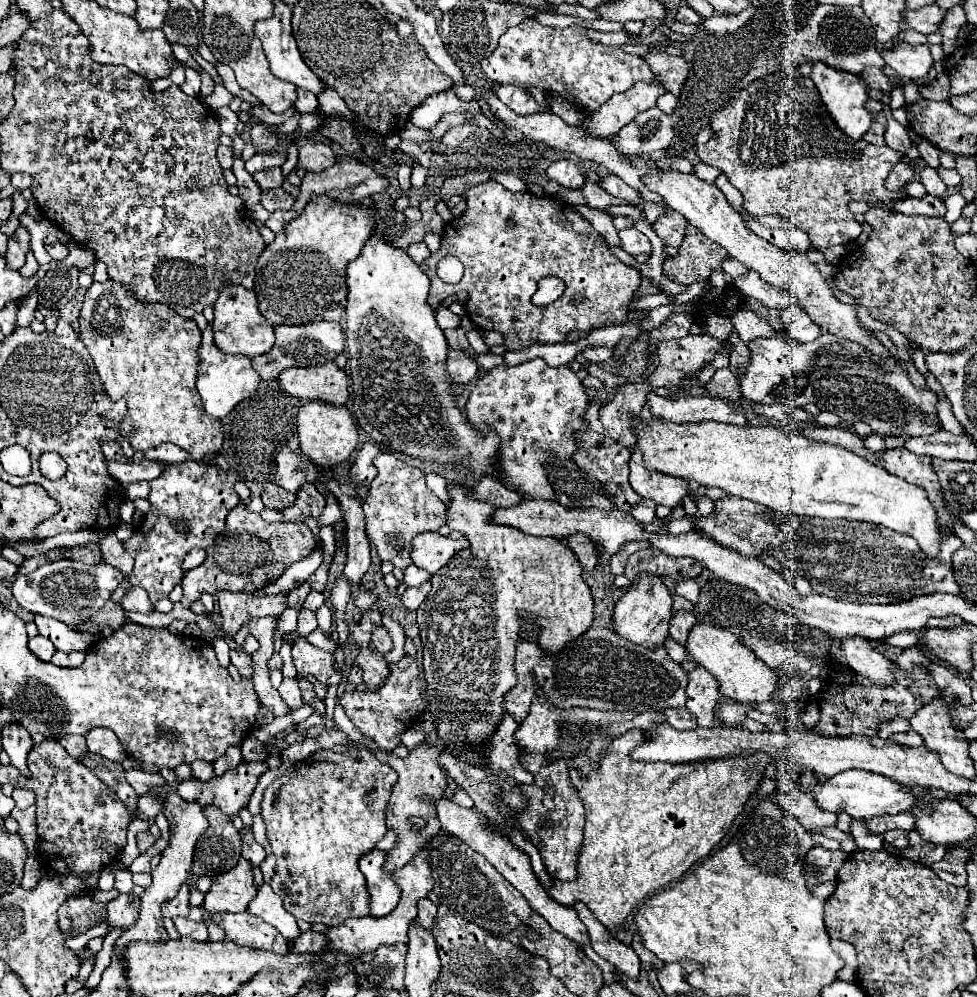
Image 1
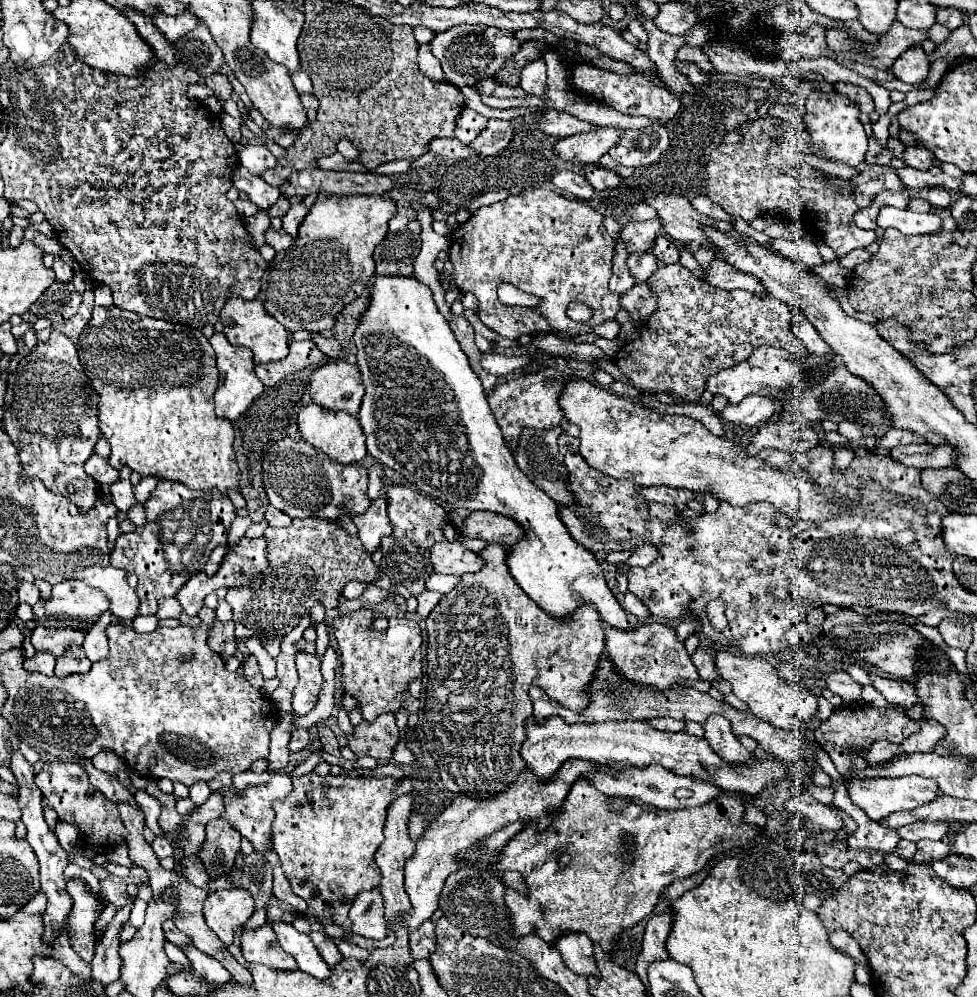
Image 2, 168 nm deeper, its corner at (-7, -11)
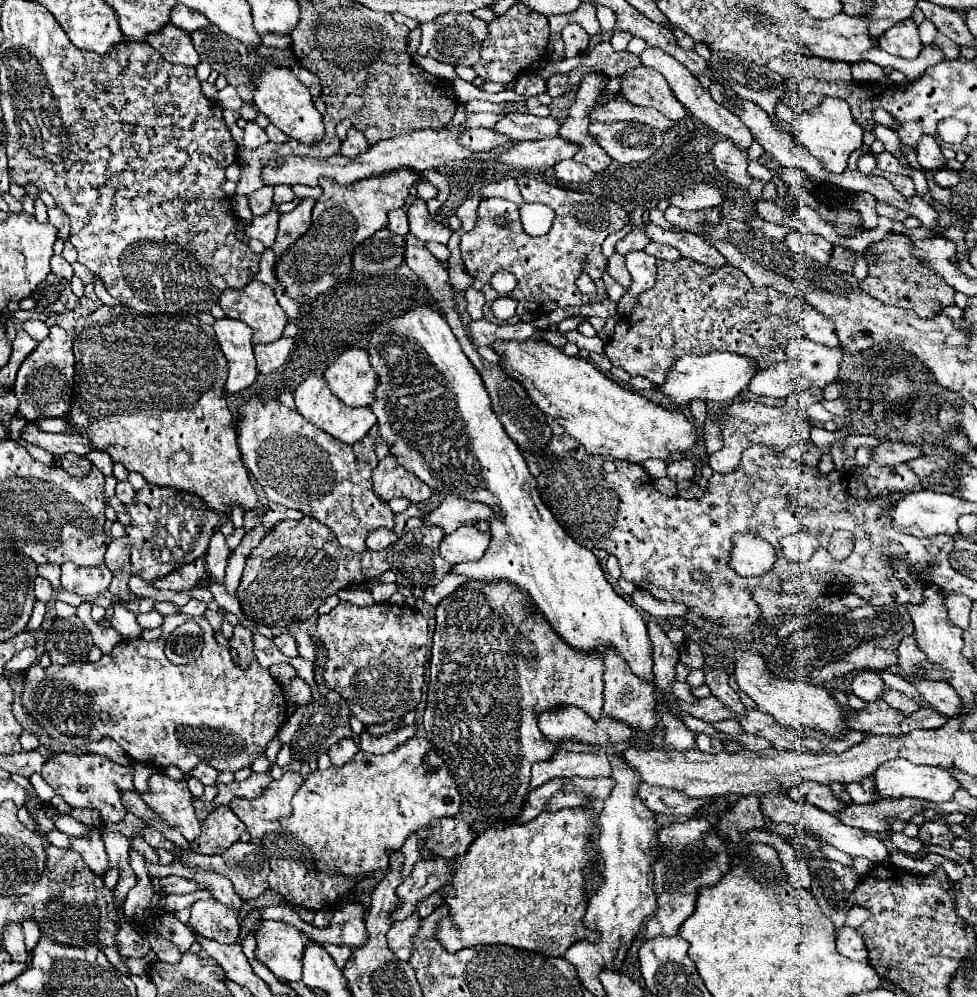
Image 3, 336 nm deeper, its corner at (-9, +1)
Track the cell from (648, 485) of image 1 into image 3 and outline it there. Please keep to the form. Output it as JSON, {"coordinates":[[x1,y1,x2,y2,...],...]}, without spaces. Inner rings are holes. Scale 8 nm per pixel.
{"coordinates":[[689,458,667,464,667,478,675,480,675,482,693,480,693,476,695,476,695,466,693,466,693,462]]}

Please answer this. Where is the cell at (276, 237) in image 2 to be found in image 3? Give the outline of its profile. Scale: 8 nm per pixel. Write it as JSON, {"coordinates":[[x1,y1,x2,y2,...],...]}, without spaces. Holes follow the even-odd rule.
{"coordinates":[[275,208,269,210,269,212,263,214,263,216,253,216,253,222,251,222,251,226,245,230,245,234,247,234,249,238,261,240,267,248,273,246,275,234,277,234,279,216,281,216,281,214,279,214]]}

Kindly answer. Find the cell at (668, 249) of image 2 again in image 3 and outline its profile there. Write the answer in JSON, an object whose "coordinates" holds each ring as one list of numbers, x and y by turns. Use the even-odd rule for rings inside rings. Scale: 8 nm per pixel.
{"coordinates":[[649,242,645,252,659,258,659,260,671,260,671,262,681,256,673,246,665,246,665,244,659,244,659,242]]}

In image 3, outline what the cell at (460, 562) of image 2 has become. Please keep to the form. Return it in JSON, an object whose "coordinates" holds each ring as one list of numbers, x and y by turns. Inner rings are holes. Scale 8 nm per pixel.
{"coordinates":[[461,526,451,534,443,536,443,542,439,546,439,554,449,562,465,562,465,560,479,560,483,552,489,548,491,536,485,532,479,532,475,526]]}

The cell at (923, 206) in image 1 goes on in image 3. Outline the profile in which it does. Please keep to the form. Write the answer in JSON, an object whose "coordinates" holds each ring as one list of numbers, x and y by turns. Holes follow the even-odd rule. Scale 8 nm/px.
{"coordinates":[[885,202,877,204,877,214,885,216,889,220,905,220,907,218,907,212,903,212,903,210,899,210,899,208,891,206,891,204,885,204]]}

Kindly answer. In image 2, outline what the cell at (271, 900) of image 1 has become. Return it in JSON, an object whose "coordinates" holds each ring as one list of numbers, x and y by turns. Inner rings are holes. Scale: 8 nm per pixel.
{"coordinates":[[273,922,271,928,275,930,283,950,295,958,301,972,305,972,317,980,327,980,331,976,329,966,323,962,321,954,317,952,317,948,313,946,313,942,307,934,297,932,291,924,285,924,285,922]]}

